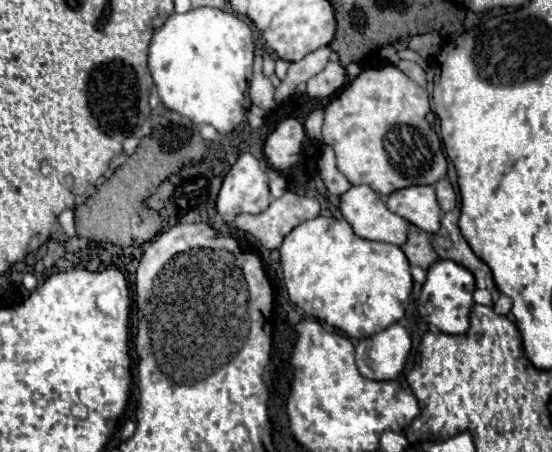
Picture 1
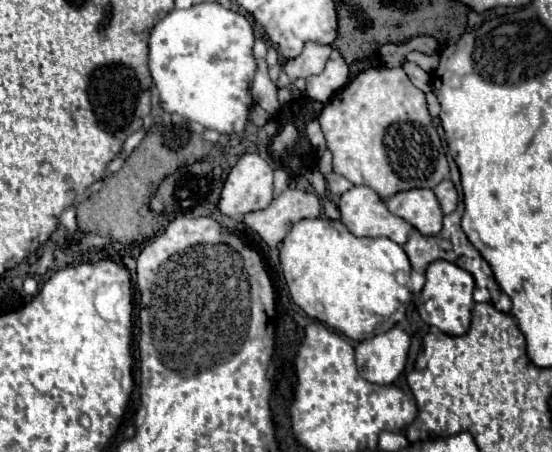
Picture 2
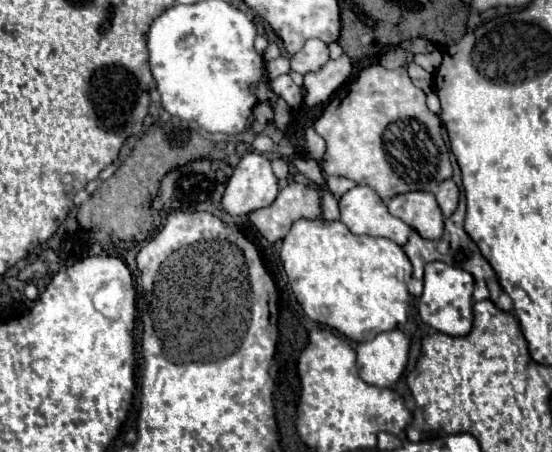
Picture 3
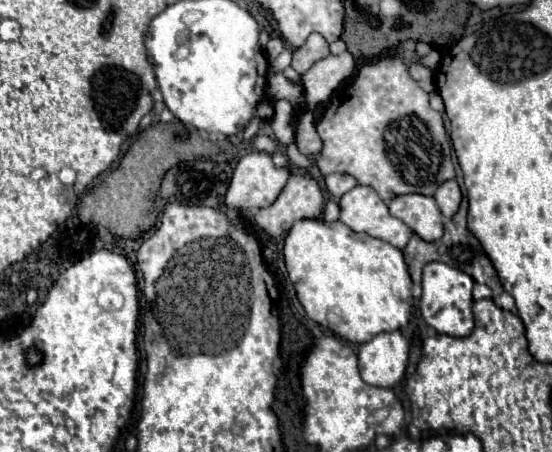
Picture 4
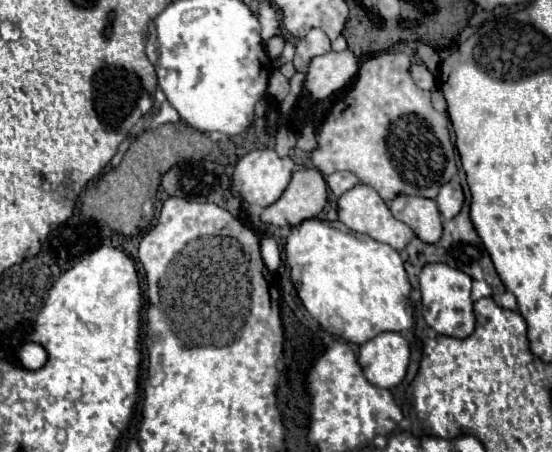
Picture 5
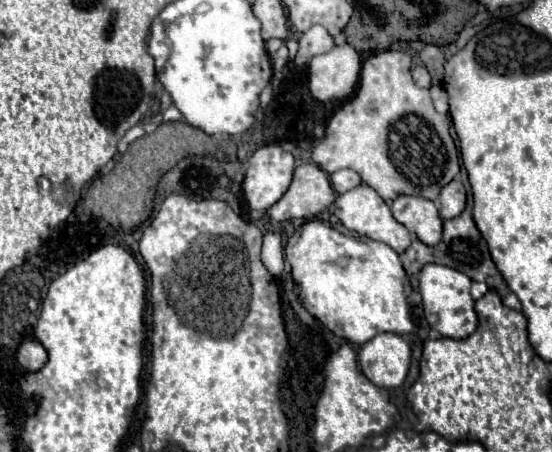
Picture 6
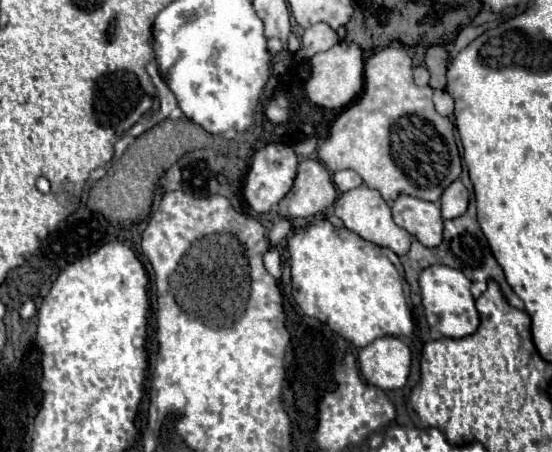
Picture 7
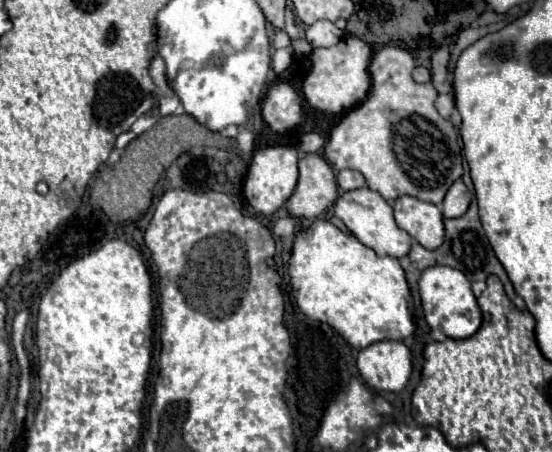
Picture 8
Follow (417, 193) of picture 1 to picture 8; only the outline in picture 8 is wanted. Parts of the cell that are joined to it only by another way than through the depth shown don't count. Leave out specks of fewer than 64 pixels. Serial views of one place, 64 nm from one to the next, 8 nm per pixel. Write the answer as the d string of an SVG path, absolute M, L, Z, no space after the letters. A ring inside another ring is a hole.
M400 196L394 204L396 224L416 238L424 248L438 248L444 240L444 216L436 204Z

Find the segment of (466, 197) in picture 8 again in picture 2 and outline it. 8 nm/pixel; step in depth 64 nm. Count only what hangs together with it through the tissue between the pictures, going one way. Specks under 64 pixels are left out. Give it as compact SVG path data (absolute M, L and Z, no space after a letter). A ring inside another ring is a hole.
M446 178L444 182L440 182L440 184L434 188L434 192L436 192L436 196L438 196L438 202L440 202L444 214L450 214L450 212L456 210L458 192L456 192L456 188L454 188L454 184L452 184L450 178Z

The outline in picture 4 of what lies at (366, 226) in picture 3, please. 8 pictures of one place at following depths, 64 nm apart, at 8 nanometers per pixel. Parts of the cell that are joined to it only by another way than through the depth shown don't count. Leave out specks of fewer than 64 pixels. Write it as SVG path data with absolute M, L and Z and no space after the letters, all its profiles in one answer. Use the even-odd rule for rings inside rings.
M354 186L340 198L340 220L354 232L366 232L374 238L386 240L396 248L404 248L412 230L388 212L374 188Z

